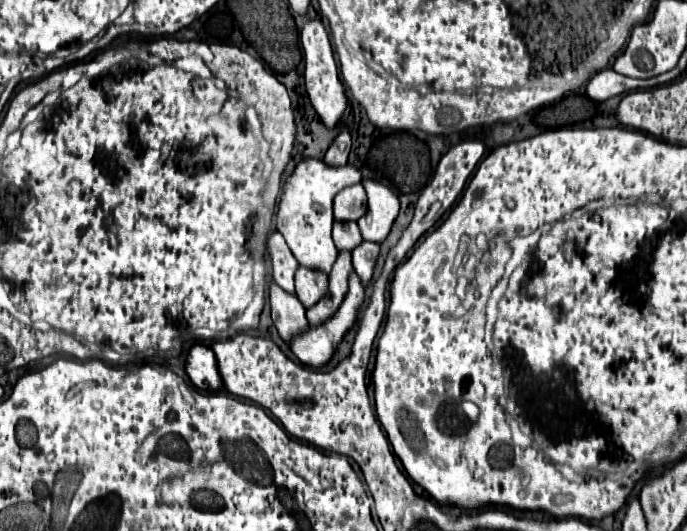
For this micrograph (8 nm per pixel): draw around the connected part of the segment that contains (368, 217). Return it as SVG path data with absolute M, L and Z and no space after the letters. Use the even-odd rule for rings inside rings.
M362 180L362 184L368 194L368 210L362 220L358 220L360 232L364 240L382 242L388 236L394 218L398 216L398 194L386 182L380 180Z

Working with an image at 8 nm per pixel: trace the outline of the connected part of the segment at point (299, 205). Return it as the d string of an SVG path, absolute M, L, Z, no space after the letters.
M304 156L296 162L292 174L286 178L282 186L282 196L276 214L276 228L282 232L286 244L290 246L296 260L306 268L318 268L326 274L330 272L330 264L334 264L334 256L338 254L332 242L332 198L342 188L356 184L362 180L360 168L352 164L344 166L328 166L320 158Z

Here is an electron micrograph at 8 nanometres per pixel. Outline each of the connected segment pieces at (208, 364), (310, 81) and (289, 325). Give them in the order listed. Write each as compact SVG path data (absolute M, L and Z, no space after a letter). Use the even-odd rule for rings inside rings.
M192 346L186 356L186 374L190 382L206 392L222 390L222 380L218 380L218 368L214 368L214 354L208 346Z
M308 18L304 22L304 26L300 28L300 42L302 42L302 48L304 48L304 60L306 60L304 82L306 82L308 98L314 106L314 110L318 112L318 116L322 118L322 122L328 128L336 128L342 120L342 114L348 106L348 100L346 100L346 94L344 94L344 86L338 78L338 66L336 66L336 60L334 60L334 50L332 50L330 36L328 36L328 30L322 24L322 20Z
M270 284L270 308L272 308L272 320L278 328L278 334L284 342L288 342L294 332L302 332L302 328L308 328L306 320L306 308L298 300L296 294L284 292L278 284Z

